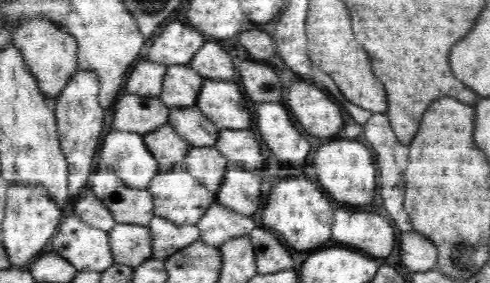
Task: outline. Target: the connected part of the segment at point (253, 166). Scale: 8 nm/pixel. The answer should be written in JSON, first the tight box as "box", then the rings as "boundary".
{"box":[215,130,263,175],"boundary":[[[221,130],[215,147],[230,163],[255,175],[263,167],[261,145],[257,143],[253,131]]]}

